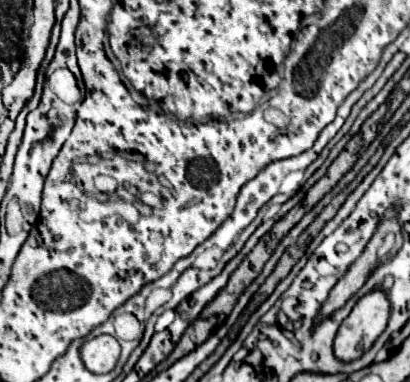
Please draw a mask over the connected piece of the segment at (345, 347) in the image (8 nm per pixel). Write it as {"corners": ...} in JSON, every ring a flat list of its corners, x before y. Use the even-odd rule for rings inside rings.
{"corners":[[374,291,364,295,352,309,352,313,342,321,336,339,334,355,336,359,350,363,360,359,386,329,390,315,390,303,384,291]]}

